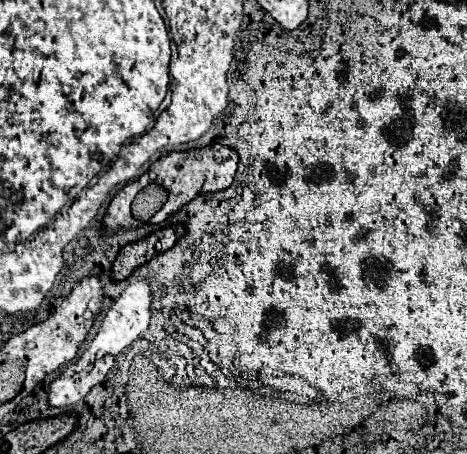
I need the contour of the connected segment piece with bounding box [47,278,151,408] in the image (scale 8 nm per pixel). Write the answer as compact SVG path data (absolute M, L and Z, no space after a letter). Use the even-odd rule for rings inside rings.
M131 278L129 280L129 286L127 290L115 300L115 304L109 308L109 312L105 314L103 322L101 322L101 328L99 332L95 334L93 342L89 344L89 348L79 356L79 360L75 360L71 366L65 368L65 372L59 374L59 378L55 378L51 384L49 384L49 396L47 396L47 404L51 408L67 408L75 402L79 402L81 398L87 396L87 392L101 384L105 374L109 372L109 368L113 366L113 360L115 356L131 346L149 326L149 320L151 320L151 290L149 290L149 284L147 280L135 280Z

